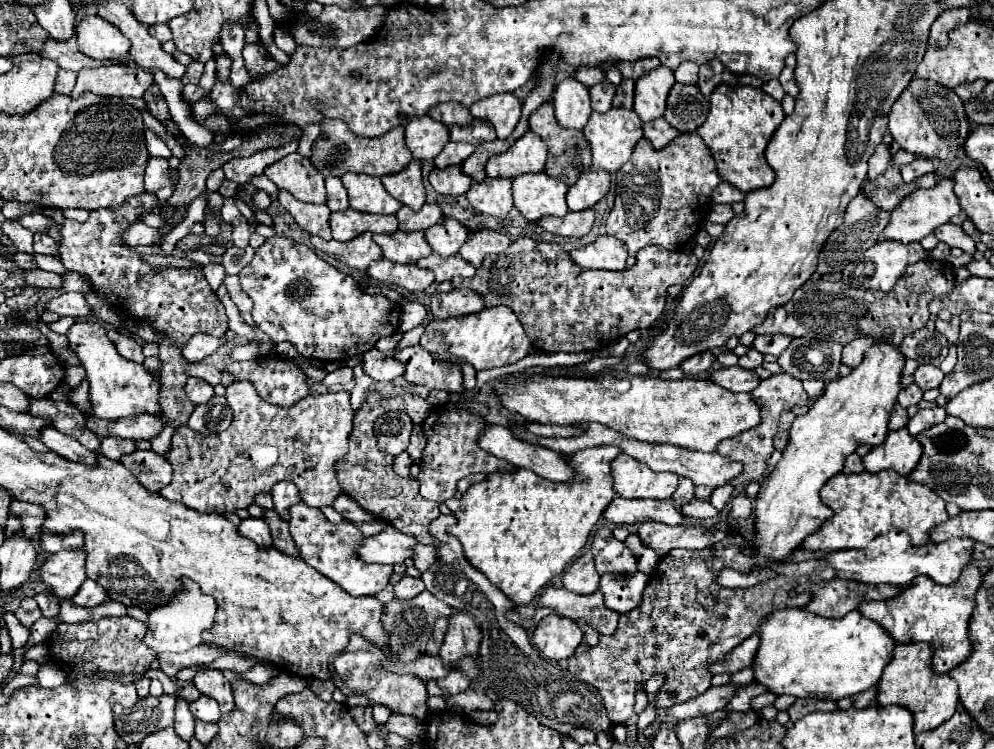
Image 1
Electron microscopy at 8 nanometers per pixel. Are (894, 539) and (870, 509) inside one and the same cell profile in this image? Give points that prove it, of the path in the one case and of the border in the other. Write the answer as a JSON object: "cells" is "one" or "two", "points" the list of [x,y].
{"cells":"two","points":[[871,542],[874,540],[874,537],[877,537],[879,534],[888,531],[889,528],[892,528],[901,529],[907,532],[913,544]]}

